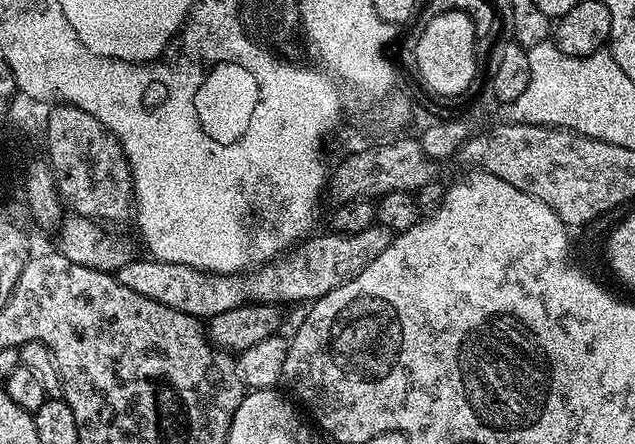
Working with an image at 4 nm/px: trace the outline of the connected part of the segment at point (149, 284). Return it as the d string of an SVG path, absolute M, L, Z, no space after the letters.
M374 224L369 229L358 233L338 233L330 231L326 237L310 236L300 242L295 251L286 252L276 259L262 264L258 273L250 277L237 277L233 273L207 273L204 269L192 269L186 265L175 265L166 261L131 259L118 269L115 276L119 283L137 289L139 295L147 299L155 299L172 309L183 311L198 319L208 319L223 311L238 309L250 301L253 303L282 303L281 301L318 301L323 295L335 291L335 287L343 287L371 259L387 251L393 242L394 234L390 230Z

